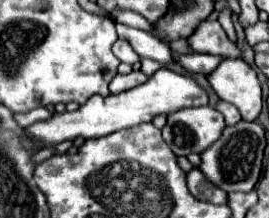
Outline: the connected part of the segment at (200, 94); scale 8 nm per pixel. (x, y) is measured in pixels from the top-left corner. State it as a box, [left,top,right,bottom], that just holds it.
[27,67,209,145]

